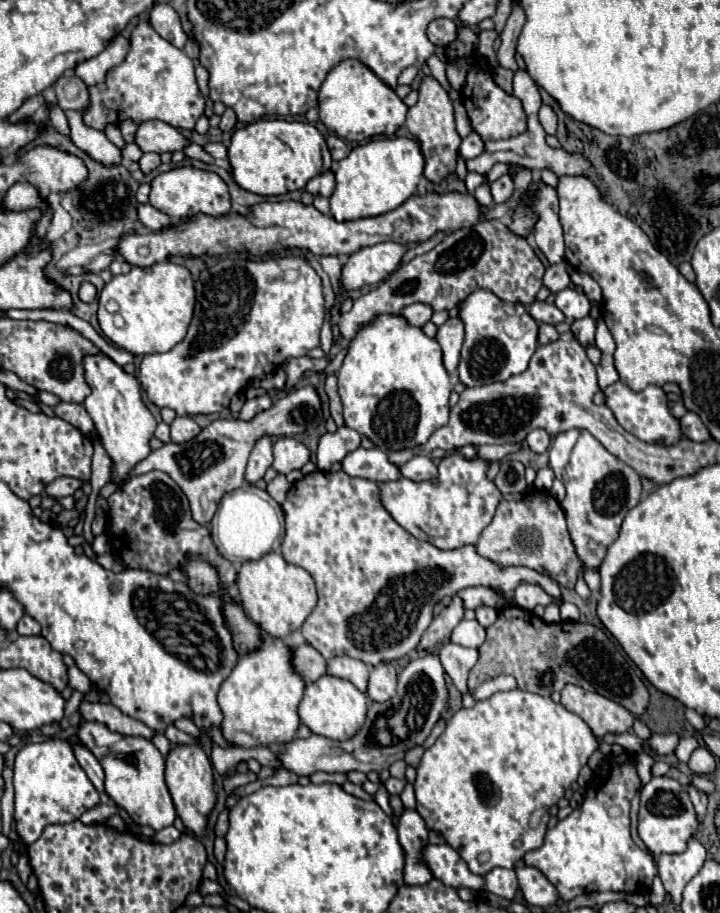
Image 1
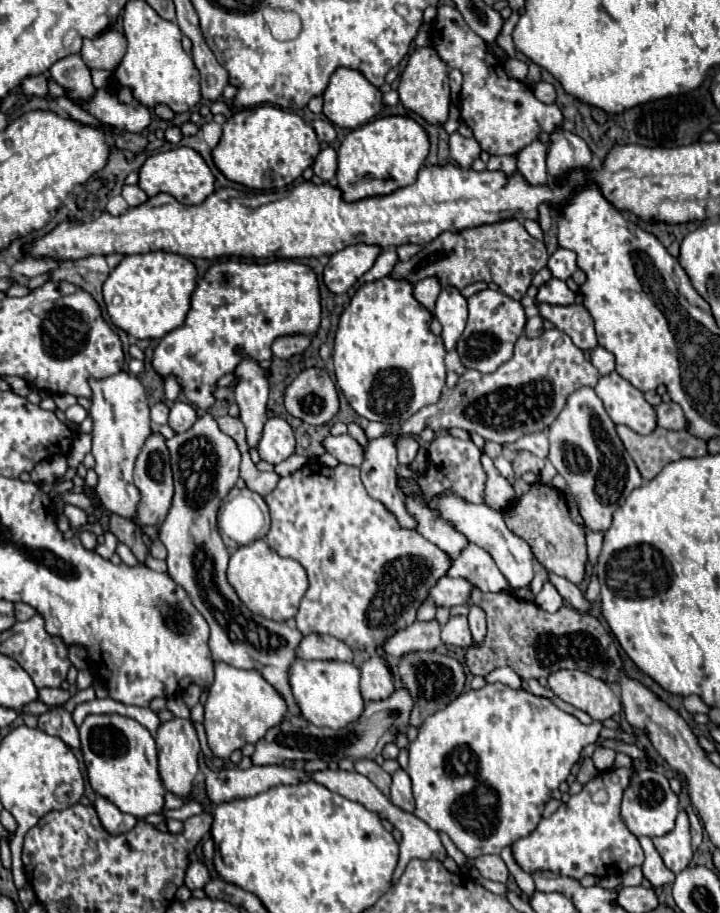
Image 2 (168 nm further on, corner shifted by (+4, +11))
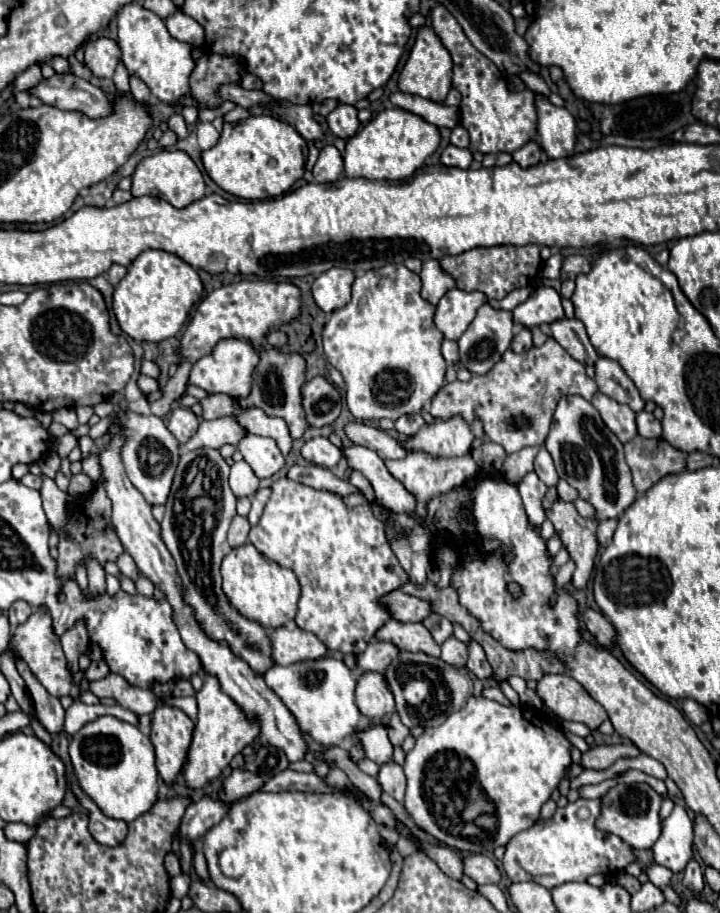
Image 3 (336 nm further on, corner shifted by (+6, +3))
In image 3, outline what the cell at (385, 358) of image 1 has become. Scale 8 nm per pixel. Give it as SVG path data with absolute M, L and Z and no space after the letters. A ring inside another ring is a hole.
M384 265L382 269L378 271L368 271L360 277L354 279L352 283L352 301L348 305L344 305L342 309L336 309L332 313L332 317L326 321L324 329L322 329L322 343L324 343L324 353L326 353L326 359L328 363L338 369L346 381L346 401L348 401L348 407L352 411L352 415L360 421L378 421L382 417L390 417L390 419L398 419L400 415L410 415L410 413L420 413L424 403L430 401L438 389L444 385L444 373L446 373L446 361L440 353L440 345L444 341L444 335L436 329L434 325L434 311L436 307L432 303L428 303L426 299L422 299L420 295L420 289L422 289L422 281L416 273L412 273L410 269L406 269L404 265Z

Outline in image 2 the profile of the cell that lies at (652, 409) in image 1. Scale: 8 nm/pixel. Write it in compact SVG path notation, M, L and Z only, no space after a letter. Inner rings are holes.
M616 371L602 375L594 389L612 421L624 423L636 433L652 433L658 427L654 407L644 399L644 393Z

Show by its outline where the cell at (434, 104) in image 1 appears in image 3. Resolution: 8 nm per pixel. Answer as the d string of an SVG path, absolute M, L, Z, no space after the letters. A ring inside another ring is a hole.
M422 27L416 35L416 41L410 49L410 57L404 65L404 69L400 71L398 77L398 87L404 93L412 93L412 95L420 95L438 103L444 103L450 87L452 87L452 57L448 53L448 49L444 49L440 37L436 37L432 27Z

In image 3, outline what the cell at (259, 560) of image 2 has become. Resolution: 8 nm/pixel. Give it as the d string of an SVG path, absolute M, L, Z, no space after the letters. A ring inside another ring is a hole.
M252 543L232 549L222 561L222 591L226 593L232 607L238 609L250 621L264 625L266 629L276 629L286 625L296 615L296 603L300 597L300 583L296 575L280 567L276 561L264 557Z

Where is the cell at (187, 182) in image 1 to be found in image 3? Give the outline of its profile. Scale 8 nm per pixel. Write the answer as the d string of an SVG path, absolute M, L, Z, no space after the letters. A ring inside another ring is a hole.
M160 151L156 155L144 157L132 175L132 195L142 197L142 195L152 195L158 199L168 201L174 207L186 207L192 201L198 201L204 197L204 177L196 163L184 153L184 151Z

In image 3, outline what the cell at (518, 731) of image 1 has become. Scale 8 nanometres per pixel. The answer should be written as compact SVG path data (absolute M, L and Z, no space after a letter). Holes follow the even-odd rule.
M470 697L468 703L452 713L452 717L448 717L442 725L438 727L428 727L418 739L416 739L416 745L414 749L406 755L406 763L404 763L404 773L406 773L406 797L404 797L404 807L408 811L408 815L414 819L414 823L424 829L426 833L430 833L432 837L436 837L438 841L450 845L450 847L456 847L460 851L466 851L466 853L492 853L496 847L500 845L506 845L516 833L532 827L540 815L540 807L550 799L552 791L558 787L560 779L564 777L566 769L570 767L572 763L572 757L570 757L570 743L568 739L562 735L562 731L552 725L550 721L542 719L540 715L536 713L530 713L526 715L526 711L522 707L504 707L496 701L490 701L486 697Z

